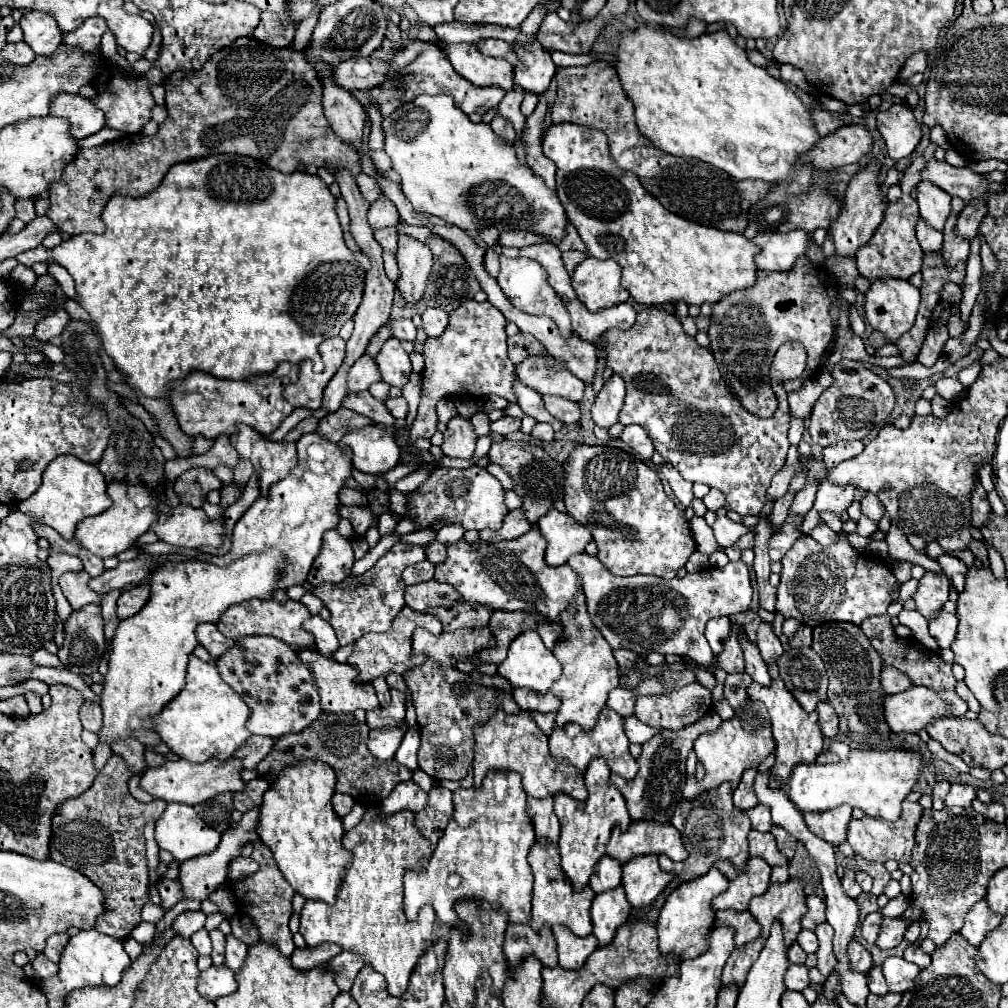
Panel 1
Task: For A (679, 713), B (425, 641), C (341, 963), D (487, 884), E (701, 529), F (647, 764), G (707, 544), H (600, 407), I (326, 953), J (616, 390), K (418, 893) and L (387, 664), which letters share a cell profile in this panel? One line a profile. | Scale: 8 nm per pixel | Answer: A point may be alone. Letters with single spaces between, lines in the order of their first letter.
A
B
C
D K
E G
F
H J
I
L

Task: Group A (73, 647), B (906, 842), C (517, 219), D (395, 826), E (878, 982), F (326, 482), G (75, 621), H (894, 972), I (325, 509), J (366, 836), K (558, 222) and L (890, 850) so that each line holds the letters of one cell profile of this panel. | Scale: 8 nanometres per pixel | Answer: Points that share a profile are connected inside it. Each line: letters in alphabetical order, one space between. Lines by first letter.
A G
B L
C K
D J
E
F I
H

